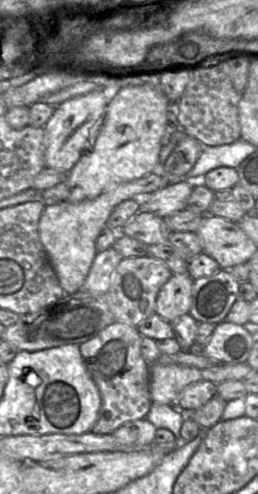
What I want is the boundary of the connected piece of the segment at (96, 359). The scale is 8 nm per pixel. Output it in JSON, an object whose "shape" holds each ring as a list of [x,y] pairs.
{"shape":[[[113,322],[92,339],[79,345],[84,364],[97,385],[101,406],[91,432],[112,434],[126,422],[146,417],[152,400],[150,395],[150,364],[141,353],[142,335],[134,326]]]}

